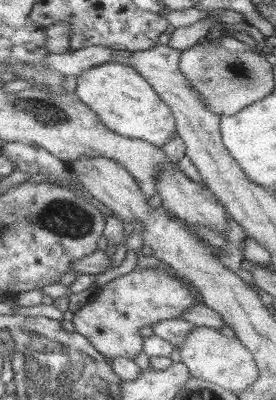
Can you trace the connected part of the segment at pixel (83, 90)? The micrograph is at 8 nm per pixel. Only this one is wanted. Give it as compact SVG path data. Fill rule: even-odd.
M102 63L80 72L75 94L94 111L107 129L126 138L144 140L162 148L171 135L177 133L171 109L146 79L127 64Z

